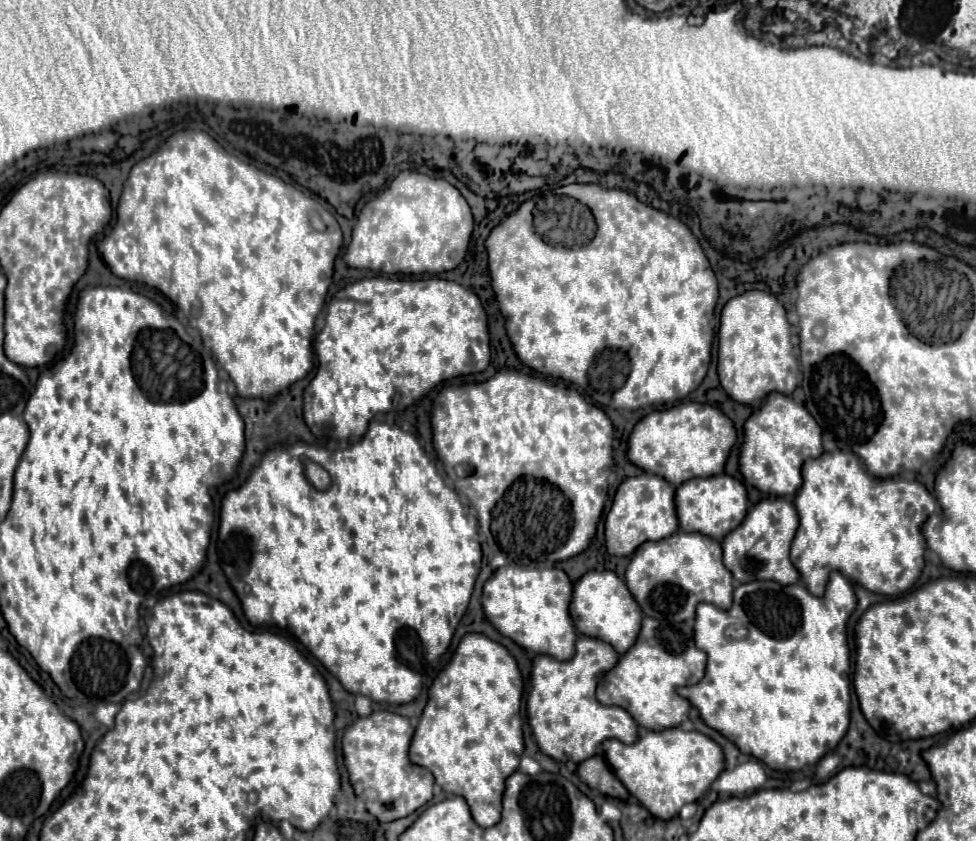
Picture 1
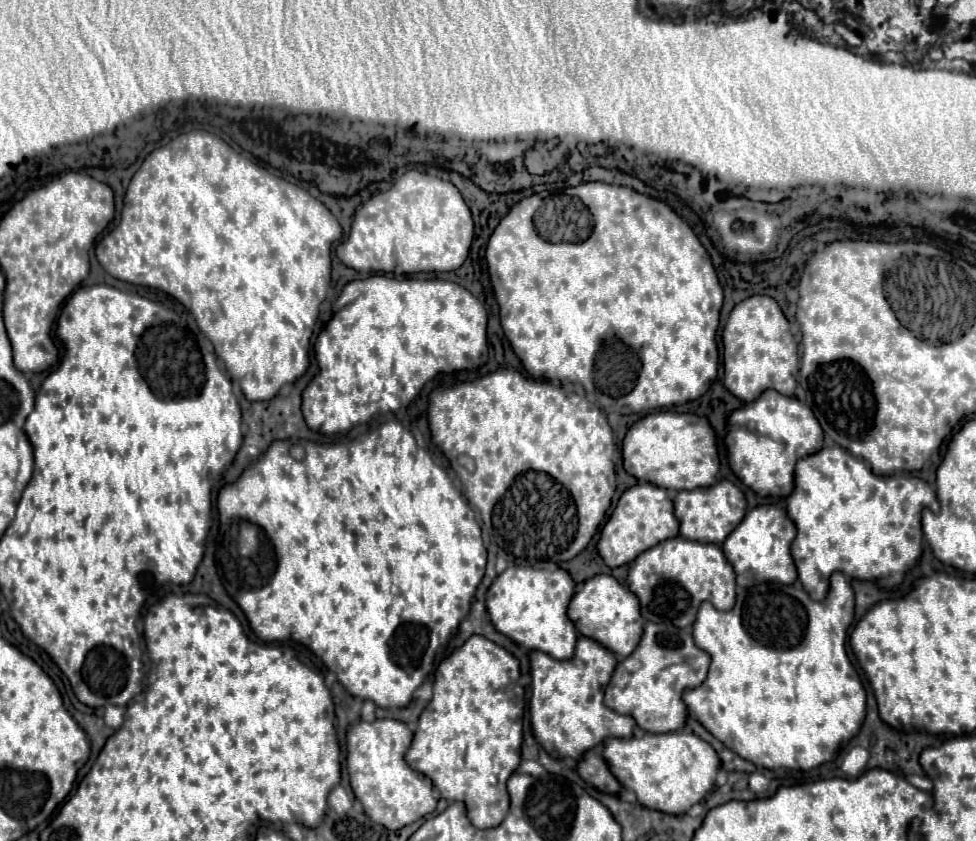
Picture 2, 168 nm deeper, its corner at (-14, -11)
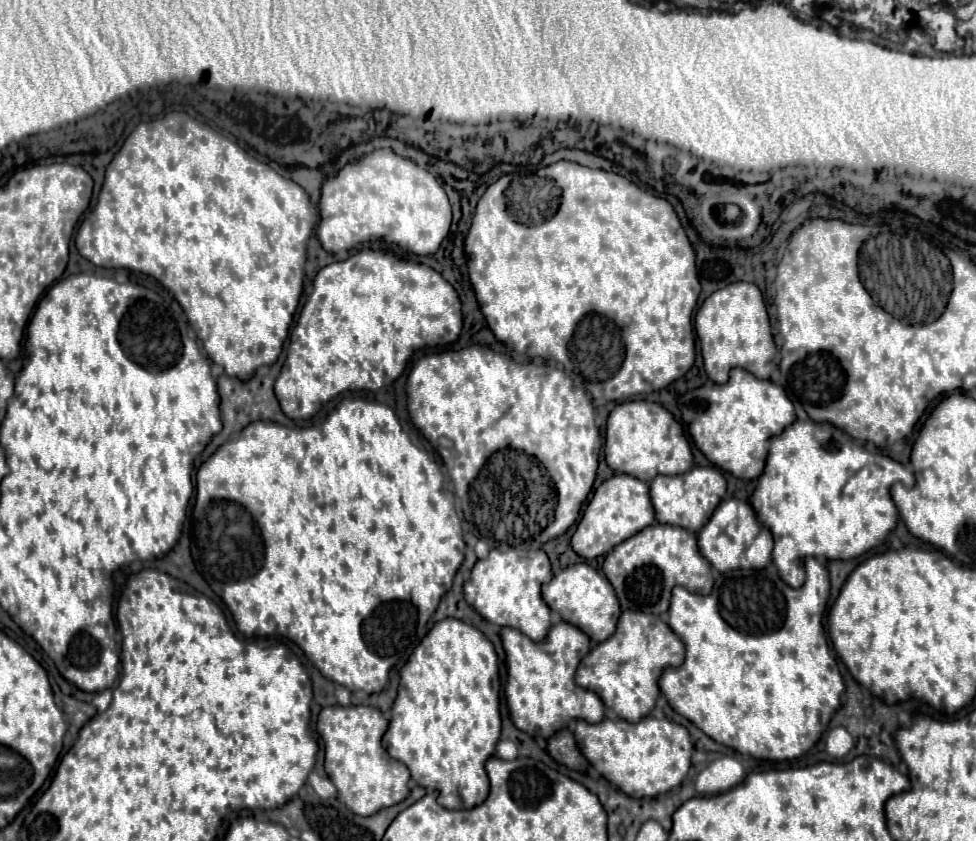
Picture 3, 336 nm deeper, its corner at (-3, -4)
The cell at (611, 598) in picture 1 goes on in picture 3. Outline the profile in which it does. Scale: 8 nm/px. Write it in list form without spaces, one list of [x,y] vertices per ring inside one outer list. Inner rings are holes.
[[[586,563],[570,565],[558,575],[554,575],[552,581],[542,587],[542,597],[554,615],[558,615],[562,621],[576,625],[578,629],[584,629],[584,633],[588,633],[594,645],[606,641],[616,631],[616,621],[620,619],[620,605],[616,593],[612,585],[608,585],[608,579]]]

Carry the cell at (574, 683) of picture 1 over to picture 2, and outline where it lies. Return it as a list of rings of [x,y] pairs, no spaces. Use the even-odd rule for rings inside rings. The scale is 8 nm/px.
[[[579,636],[575,654],[571,660],[555,660],[545,652],[529,652],[531,664],[531,700],[529,716],[531,728],[537,742],[553,758],[569,756],[579,760],[585,750],[603,744],[605,738],[629,738],[633,734],[635,720],[631,716],[617,714],[603,704],[603,688],[607,686],[617,658],[611,650],[603,648],[599,642]],[[553,742],[553,744],[547,744]]]

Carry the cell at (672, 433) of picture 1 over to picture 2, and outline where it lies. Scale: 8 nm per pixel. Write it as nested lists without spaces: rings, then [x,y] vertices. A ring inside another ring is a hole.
[[[653,412],[637,420],[623,438],[623,468],[641,482],[667,488],[671,492],[707,488],[717,482],[719,454],[715,432],[697,414]]]

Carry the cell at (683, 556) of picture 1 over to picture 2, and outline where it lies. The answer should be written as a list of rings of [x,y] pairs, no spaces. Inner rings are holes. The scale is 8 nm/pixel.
[[[675,536],[659,542],[657,546],[641,552],[631,564],[627,574],[627,586],[637,596],[641,604],[641,616],[649,622],[671,622],[677,628],[691,626],[697,616],[697,608],[701,602],[709,600],[719,610],[731,610],[735,604],[735,572],[731,564],[725,560],[721,546],[717,544],[699,544],[695,540],[687,540],[683,536]]]

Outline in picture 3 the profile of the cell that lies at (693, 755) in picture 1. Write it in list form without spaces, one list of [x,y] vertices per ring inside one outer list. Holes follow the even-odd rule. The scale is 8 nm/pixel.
[[[644,717],[638,723],[628,723],[624,719],[606,719],[596,725],[576,721],[574,735],[580,751],[592,763],[592,767],[634,799],[658,797],[680,787],[692,765],[694,743],[690,739],[690,733],[686,727],[676,725],[670,719]]]

